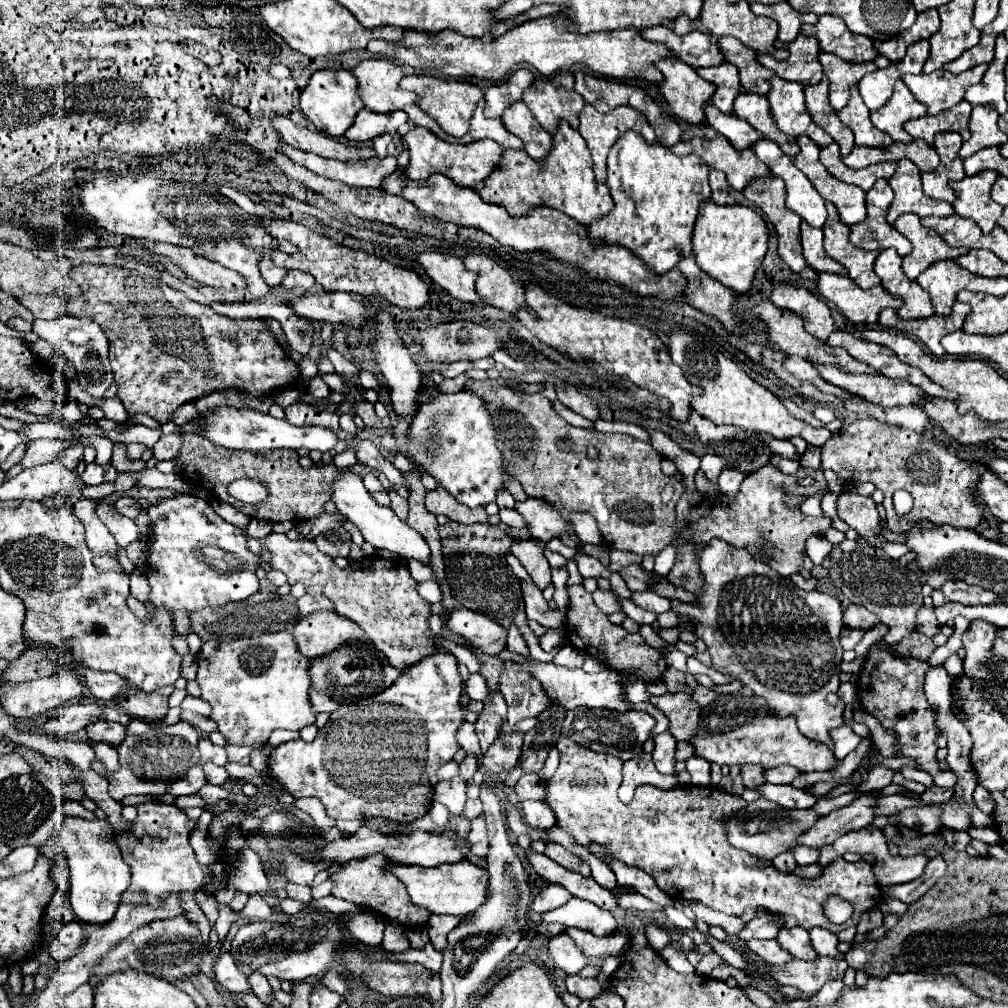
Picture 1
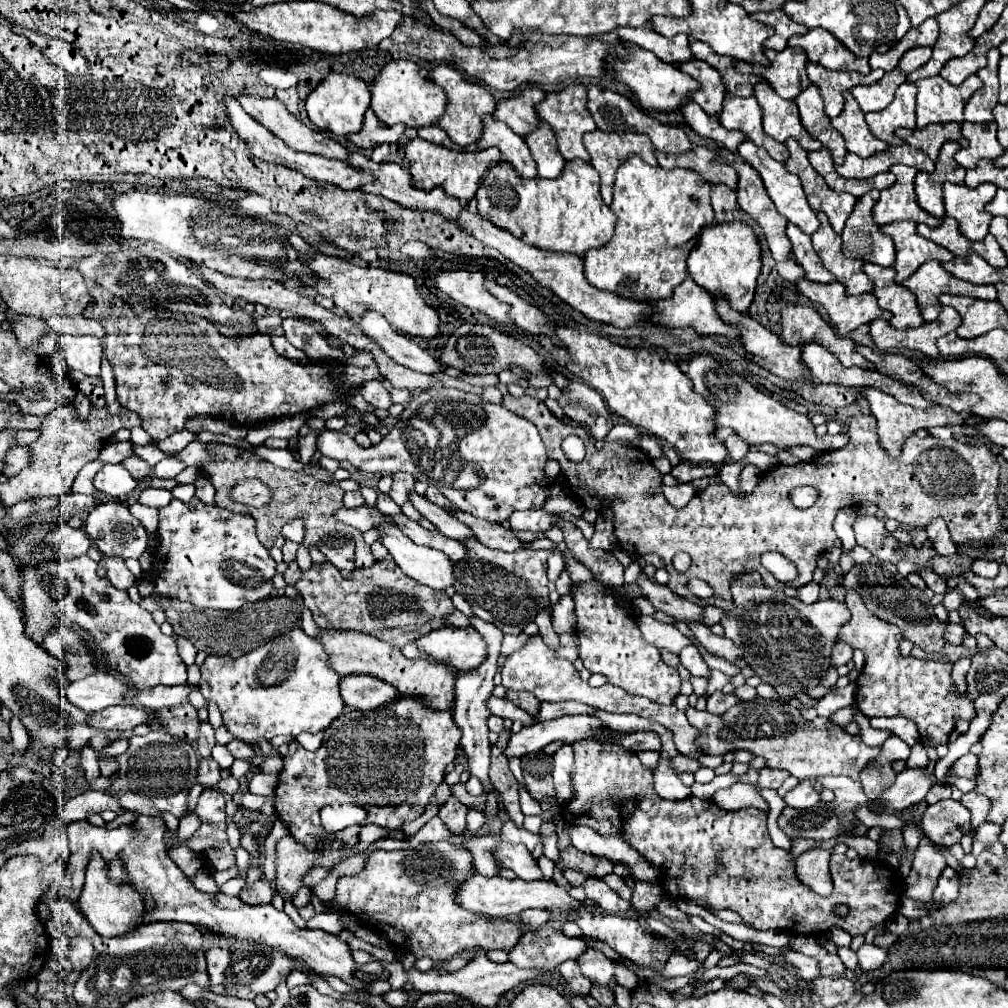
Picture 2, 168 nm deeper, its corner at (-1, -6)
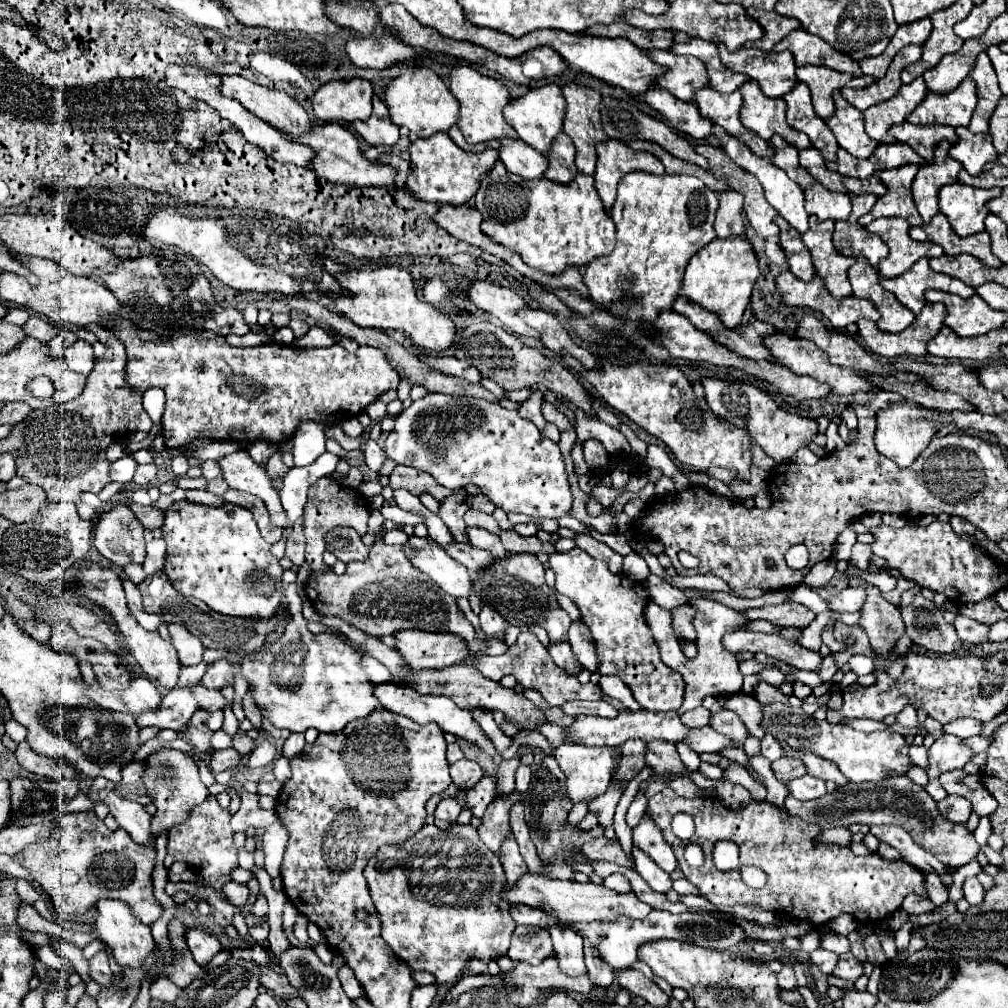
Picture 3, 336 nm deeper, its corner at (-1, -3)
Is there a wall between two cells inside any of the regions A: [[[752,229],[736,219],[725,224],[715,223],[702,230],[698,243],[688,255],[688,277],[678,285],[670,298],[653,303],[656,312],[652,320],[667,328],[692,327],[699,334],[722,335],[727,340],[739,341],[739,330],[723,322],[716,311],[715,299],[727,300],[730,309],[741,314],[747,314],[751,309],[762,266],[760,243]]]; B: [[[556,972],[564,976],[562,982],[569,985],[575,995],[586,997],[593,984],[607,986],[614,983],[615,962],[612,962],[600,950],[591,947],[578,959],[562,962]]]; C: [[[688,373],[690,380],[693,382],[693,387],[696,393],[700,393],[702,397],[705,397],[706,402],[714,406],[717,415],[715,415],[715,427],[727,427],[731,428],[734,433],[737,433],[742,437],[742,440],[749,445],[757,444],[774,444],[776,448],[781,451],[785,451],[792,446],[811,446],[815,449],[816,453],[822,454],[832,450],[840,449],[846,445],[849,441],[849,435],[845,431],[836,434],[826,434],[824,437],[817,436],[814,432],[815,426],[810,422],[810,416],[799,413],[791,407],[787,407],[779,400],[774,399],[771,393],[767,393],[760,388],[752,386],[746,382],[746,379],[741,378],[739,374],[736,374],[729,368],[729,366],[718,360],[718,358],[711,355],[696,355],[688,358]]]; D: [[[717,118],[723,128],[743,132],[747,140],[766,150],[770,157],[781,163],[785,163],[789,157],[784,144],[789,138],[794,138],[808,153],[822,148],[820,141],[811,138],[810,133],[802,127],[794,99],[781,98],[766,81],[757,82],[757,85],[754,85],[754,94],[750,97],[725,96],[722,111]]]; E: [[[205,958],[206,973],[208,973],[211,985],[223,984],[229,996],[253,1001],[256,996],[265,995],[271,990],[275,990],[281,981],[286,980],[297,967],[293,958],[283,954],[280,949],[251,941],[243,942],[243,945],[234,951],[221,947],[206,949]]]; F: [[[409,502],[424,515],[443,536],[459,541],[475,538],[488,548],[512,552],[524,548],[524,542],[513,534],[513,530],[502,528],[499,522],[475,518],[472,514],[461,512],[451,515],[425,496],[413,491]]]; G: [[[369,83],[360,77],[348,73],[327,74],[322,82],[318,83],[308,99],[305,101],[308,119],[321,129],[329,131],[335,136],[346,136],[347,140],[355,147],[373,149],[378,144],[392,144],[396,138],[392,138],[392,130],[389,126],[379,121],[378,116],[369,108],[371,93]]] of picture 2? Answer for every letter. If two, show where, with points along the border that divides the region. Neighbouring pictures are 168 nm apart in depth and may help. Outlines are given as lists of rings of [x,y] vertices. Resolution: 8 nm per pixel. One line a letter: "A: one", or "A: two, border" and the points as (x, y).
A: two, border (688, 277), (701, 287), (714, 299)
B: two, border (577, 959), (576, 961), (581, 971), (593, 983)
C: one
D: two, border (753, 94), (761, 110), (762, 129), (775, 140), (783, 143)
E: two, border (231, 951), (230, 962), (225, 970), (223, 984)
F: two, border (454, 517), (457, 517), (475, 537)
G: two, border (368, 107), (364, 112), (361, 128), (347, 137)

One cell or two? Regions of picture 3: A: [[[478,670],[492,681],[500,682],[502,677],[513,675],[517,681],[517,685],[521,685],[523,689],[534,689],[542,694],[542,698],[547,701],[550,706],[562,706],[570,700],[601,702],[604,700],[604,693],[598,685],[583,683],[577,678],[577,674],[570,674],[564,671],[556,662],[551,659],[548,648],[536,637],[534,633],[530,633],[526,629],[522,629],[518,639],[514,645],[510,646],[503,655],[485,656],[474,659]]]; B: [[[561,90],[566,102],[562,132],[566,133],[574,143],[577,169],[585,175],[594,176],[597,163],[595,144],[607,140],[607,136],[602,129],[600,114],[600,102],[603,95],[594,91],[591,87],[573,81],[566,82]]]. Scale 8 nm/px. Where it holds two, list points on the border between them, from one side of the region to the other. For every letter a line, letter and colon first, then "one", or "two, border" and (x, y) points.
A: one
B: one

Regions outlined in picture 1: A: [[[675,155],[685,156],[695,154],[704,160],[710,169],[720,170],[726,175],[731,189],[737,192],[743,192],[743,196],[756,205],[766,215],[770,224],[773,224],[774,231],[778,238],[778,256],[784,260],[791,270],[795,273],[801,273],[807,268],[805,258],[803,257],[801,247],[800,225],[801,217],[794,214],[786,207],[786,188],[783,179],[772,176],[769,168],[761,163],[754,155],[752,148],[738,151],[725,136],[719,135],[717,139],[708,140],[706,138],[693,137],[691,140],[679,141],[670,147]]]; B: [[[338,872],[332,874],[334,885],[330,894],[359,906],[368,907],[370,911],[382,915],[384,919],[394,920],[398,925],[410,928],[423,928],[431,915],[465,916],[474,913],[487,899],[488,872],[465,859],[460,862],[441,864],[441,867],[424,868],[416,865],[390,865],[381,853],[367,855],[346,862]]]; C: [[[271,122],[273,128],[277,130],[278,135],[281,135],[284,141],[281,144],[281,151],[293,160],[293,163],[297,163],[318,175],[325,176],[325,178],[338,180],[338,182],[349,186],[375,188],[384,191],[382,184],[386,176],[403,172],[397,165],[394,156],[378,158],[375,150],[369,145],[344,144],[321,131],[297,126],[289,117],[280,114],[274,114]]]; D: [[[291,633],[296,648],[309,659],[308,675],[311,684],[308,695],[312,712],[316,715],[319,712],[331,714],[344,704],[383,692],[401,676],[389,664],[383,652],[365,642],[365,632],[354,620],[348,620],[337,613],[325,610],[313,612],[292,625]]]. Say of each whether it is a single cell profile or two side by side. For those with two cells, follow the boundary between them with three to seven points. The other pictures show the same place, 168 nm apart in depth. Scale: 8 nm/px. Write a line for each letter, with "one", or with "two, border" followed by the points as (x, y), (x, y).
A: two, border (771, 176), (754, 178), (741, 191)
B: two, border (389, 865), (385, 869), (396, 877), (405, 889), (410, 901), (432, 914)
C: two, border (284, 143), (323, 157), (340, 160), (364, 159), (375, 155)
D: two, border (364, 642), (345, 642), (326, 654), (317, 655), (309, 659)

